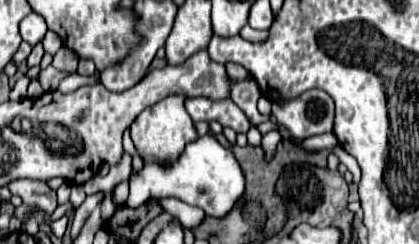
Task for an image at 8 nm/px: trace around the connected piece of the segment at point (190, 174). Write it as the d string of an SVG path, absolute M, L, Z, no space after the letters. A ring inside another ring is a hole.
M198 138L198 142L190 142L184 148L184 154L176 160L176 164L144 164L144 168L130 178L130 196L128 206L138 208L152 198L174 196L190 206L202 208L208 216L222 218L226 216L234 204L246 192L246 178L236 156L222 148L216 138Z

